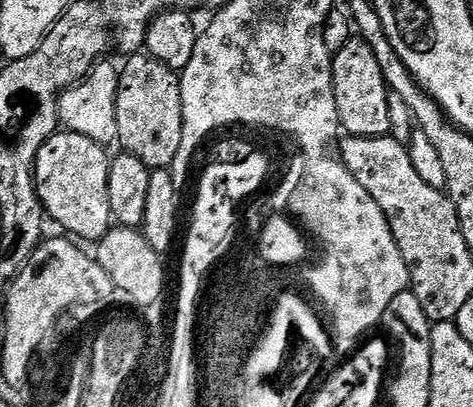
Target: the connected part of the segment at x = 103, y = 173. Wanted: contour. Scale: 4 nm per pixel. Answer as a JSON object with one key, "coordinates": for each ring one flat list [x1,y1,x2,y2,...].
{"coordinates":[[59,132,52,135,44,144,44,148,40,148,38,162,34,166,34,180,45,213,49,217,51,214,67,230,63,230,67,235,78,240,87,238,90,244,97,244,112,229,110,201,108,200,108,176,110,175,111,159,106,158,106,154,102,150,105,149,88,136]]}

